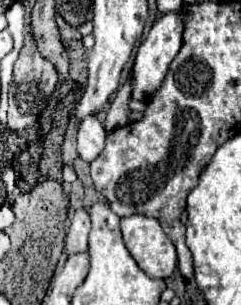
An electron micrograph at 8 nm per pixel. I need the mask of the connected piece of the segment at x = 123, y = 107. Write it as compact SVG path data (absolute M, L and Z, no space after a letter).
M128 74L126 82L116 90L114 94L114 100L110 104L110 110L108 110L108 118L106 118L106 124L104 128L110 132L110 130L116 130L120 126L126 126L128 124L128 100L132 96L132 80L134 80L134 74Z

